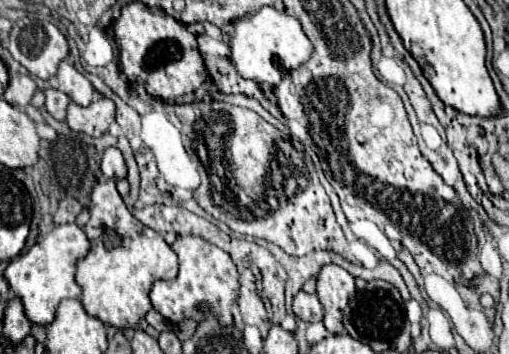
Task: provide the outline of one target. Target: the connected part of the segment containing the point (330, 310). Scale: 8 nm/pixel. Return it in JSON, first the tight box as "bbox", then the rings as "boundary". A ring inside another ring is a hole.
{"bbox":[318,264,356,334],"boundary":[[[336,264],[322,266],[318,274],[318,298],[324,306],[324,326],[334,334],[334,326],[342,322],[342,310],[348,306],[348,300],[356,294],[354,276]]]}

